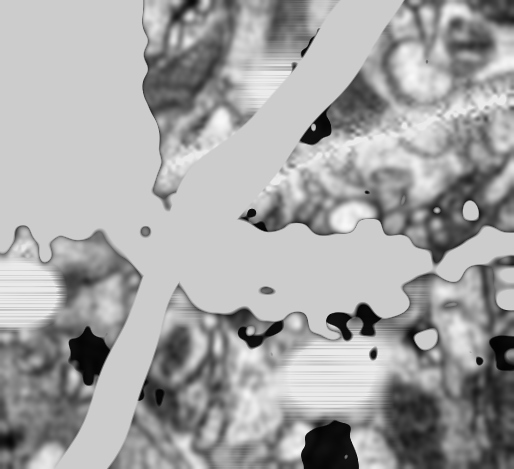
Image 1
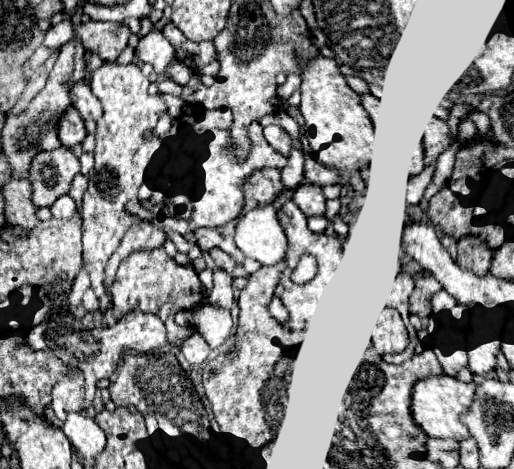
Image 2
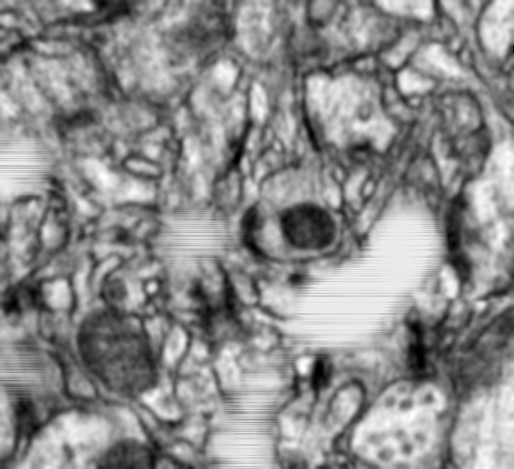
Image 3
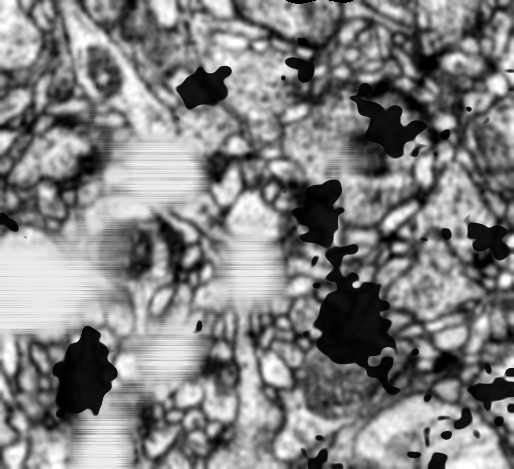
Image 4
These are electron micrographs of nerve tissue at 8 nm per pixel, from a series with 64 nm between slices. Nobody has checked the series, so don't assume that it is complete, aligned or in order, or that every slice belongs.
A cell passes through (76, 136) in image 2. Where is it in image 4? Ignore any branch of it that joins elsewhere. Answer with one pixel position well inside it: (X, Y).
(291, 354)

